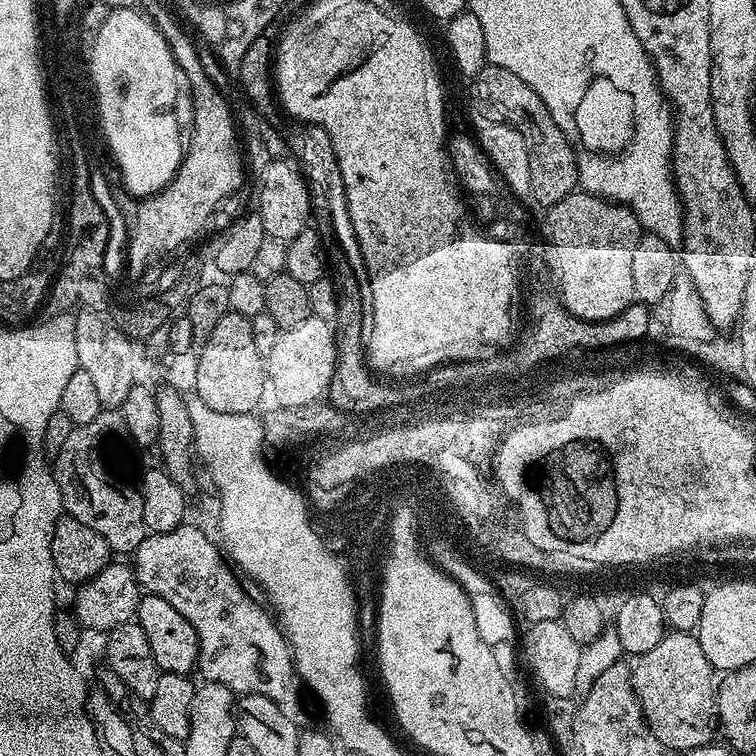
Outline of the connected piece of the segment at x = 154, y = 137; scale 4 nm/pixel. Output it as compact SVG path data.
M135 7L132 8L116 8L104 21L100 24L100 29L91 37L90 40L90 84L94 89L94 108L98 113L98 124L104 127L104 136L108 139L108 148L112 151L112 156L116 159L118 167L118 175L127 178L128 184L131 184L133 192L142 192L145 196L153 196L156 192L161 192L165 186L176 177L176 172L180 168L180 164L184 161L184 149L186 147L185 137L180 136L180 95L185 95L188 80L182 74L182 70L176 64L174 54L170 50L170 46L166 42L159 30L152 25L151 19L145 17Z

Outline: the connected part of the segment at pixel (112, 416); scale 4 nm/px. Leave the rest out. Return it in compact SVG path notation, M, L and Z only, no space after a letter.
M105 408L98 414L98 418L73 427L70 438L66 438L65 445L62 446L62 450L56 455L51 465L52 474L58 482L58 490L64 503L64 512L78 518L78 522L86 522L90 530L102 534L102 538L106 538L106 546L116 554L134 553L146 535L144 493L141 481L138 479L138 472L136 476L132 450L134 451L134 443L128 436L122 412L115 408Z

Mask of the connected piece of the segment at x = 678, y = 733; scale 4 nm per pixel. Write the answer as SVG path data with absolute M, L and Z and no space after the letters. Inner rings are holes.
M669 631L663 638L662 642L658 642L658 646L654 646L654 650L646 650L646 654L635 657L634 663L631 665L632 669L632 689L640 703L640 709L644 712L644 720L650 726L650 730L654 734L654 738L658 738L658 742L666 750L672 748L676 754L682 754L691 748L698 746L706 746L713 743L715 734L718 732L718 673L715 668L710 666L710 662L706 658L706 654L702 654L702 646L696 640L692 632L673 632Z

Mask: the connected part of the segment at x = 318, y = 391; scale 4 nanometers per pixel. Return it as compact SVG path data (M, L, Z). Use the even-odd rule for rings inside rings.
M310 315L293 329L281 331L278 342L274 342L274 350L270 350L266 358L266 364L266 384L272 387L277 405L287 410L300 410L308 403L319 401L327 393L336 365L333 325Z

